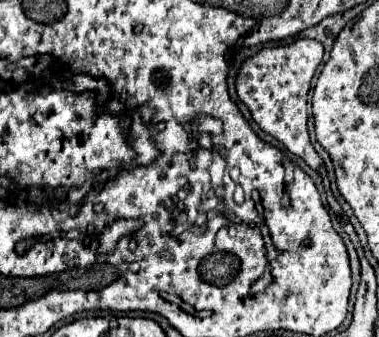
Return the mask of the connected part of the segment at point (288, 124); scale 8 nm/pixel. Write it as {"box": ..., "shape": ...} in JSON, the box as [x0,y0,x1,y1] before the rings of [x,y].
{"box":[237,39,323,169],"shape":[[[297,39],[289,45],[265,47],[245,59],[237,73],[237,95],[249,107],[255,123],[281,141],[293,155],[301,157],[311,169],[323,165],[323,159],[311,145],[307,131],[307,93],[317,65],[323,59],[323,45],[315,39]]]}

